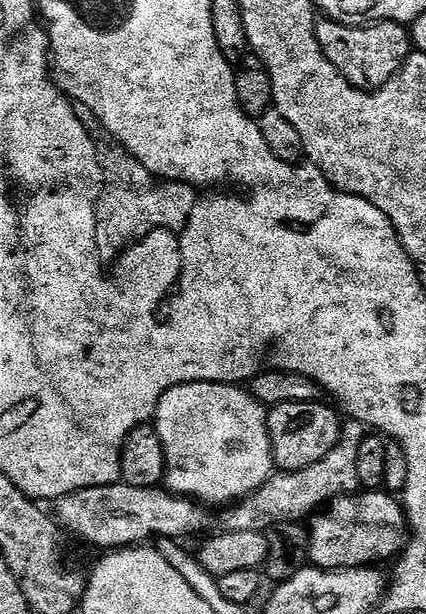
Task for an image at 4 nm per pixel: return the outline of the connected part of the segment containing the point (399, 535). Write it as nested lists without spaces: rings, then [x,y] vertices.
[[[360,491],[335,497],[310,518],[309,532],[310,564],[317,569],[362,569],[383,563],[379,561],[390,562],[403,552],[409,536],[402,504],[386,491]]]

